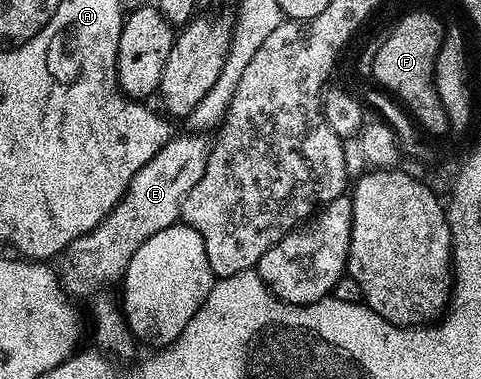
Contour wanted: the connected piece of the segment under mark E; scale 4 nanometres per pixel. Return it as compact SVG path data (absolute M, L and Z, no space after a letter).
M187 133L187 136L178 135L168 139L164 147L149 162L141 165L141 169L137 169L133 181L129 181L129 189L123 194L118 205L105 217L105 221L97 224L90 234L83 234L81 237L75 238L63 252L61 282L64 291L70 298L85 297L85 299L89 299L102 292L99 290L105 285L120 282L128 269L129 261L133 259L133 254L137 253L137 249L149 237L161 233L161 229L169 229L180 222L185 197L189 193L189 189L193 189L193 185L197 185L197 181L201 181L201 173L205 171L209 143L208 140L203 140L206 138L199 133Z

